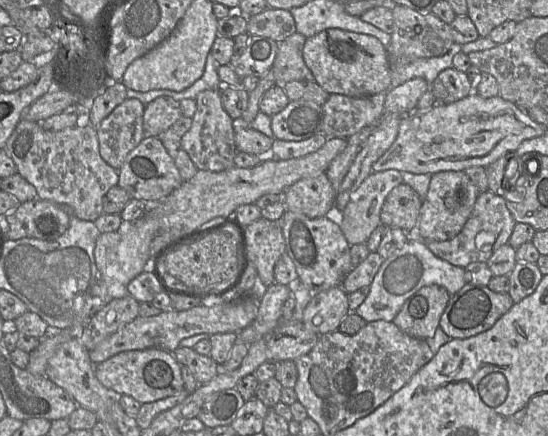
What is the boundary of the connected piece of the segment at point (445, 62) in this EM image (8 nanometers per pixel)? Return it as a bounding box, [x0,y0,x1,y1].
[390,43,461,88]

